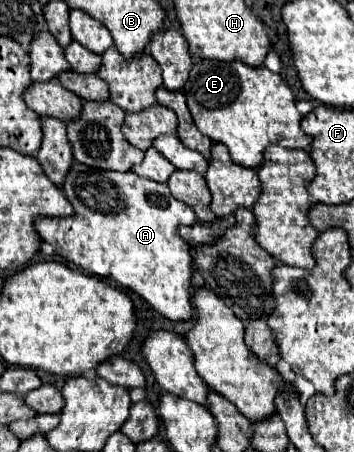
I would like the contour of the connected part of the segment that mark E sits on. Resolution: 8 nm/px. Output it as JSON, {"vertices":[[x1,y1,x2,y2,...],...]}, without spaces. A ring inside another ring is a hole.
{"vertices":[[212,61,196,63,184,85,184,97,200,133,212,141,222,141,232,159,244,167,258,167,268,145,276,143,288,149,308,149,312,137,302,127,302,115,296,109,296,97,284,79,266,67,254,69,242,61]]}

